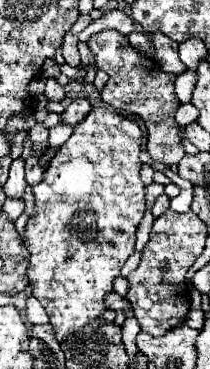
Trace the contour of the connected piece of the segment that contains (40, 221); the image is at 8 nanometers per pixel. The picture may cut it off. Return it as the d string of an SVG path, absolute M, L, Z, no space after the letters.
M108 107L92 109L82 123L74 127L72 137L56 151L42 181L32 187L36 215L28 219L24 227L24 245L30 253L30 267L26 275L34 297L48 313L50 325L60 343L76 335L90 321L106 323L102 319L102 313L106 311L106 295L114 291L114 279L120 275L124 261L134 253L136 227L146 211L144 185L138 175L142 165L138 157L140 147L142 129L132 117Z

